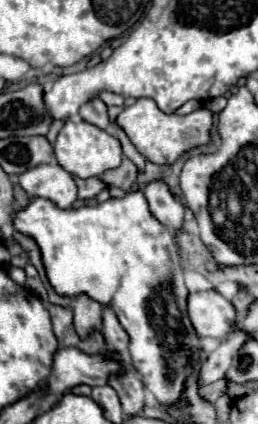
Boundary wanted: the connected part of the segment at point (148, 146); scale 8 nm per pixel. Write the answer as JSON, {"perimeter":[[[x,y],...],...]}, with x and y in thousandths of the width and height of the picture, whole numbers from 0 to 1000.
{"perimeter":[[[535,231],[512,250],[488,250],[457,278],[450,297],[488,311],[504,335],[527,344],[527,354],[597,387],[667,387],[690,377],[729,349],[760,349],[775,340],[814,335],[814,297],[822,297],[822,264],[798,255],[752,259],[721,274],[690,269],[643,269],[612,259],[605,241],[581,231]]]}

